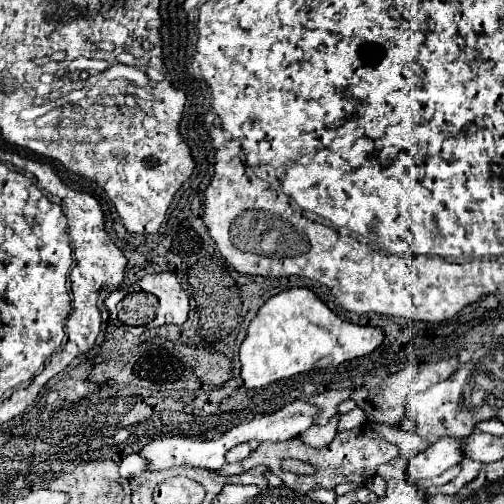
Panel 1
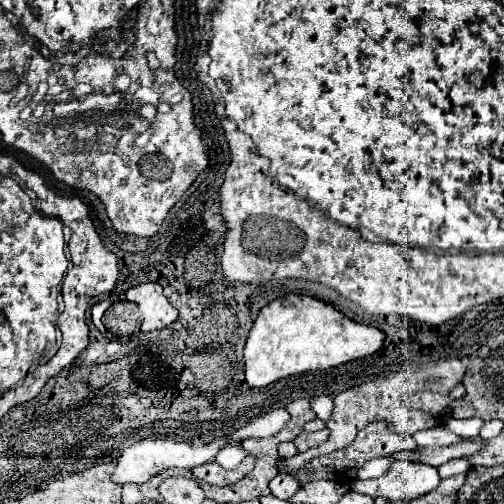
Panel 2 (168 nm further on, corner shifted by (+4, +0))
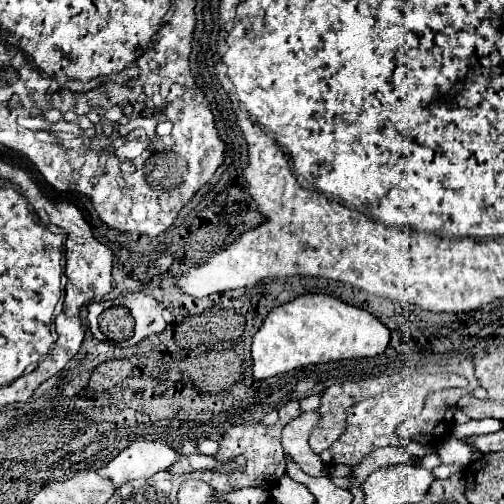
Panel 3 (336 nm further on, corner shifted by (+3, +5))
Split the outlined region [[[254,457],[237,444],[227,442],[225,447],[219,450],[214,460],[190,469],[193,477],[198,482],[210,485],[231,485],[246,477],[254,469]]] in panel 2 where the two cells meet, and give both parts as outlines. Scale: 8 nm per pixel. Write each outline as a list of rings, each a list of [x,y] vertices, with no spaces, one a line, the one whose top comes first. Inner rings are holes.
[[[227,442],[225,447],[222,447],[222,449],[216,453],[214,460],[225,469],[234,469],[246,456],[248,456],[248,453],[239,443],[232,445]]]
[[[248,455],[234,469],[225,469],[215,460],[212,460],[190,470],[195,480],[200,483],[205,482],[214,486],[225,486],[237,483],[243,477],[249,475],[254,469],[254,463],[254,457]]]

